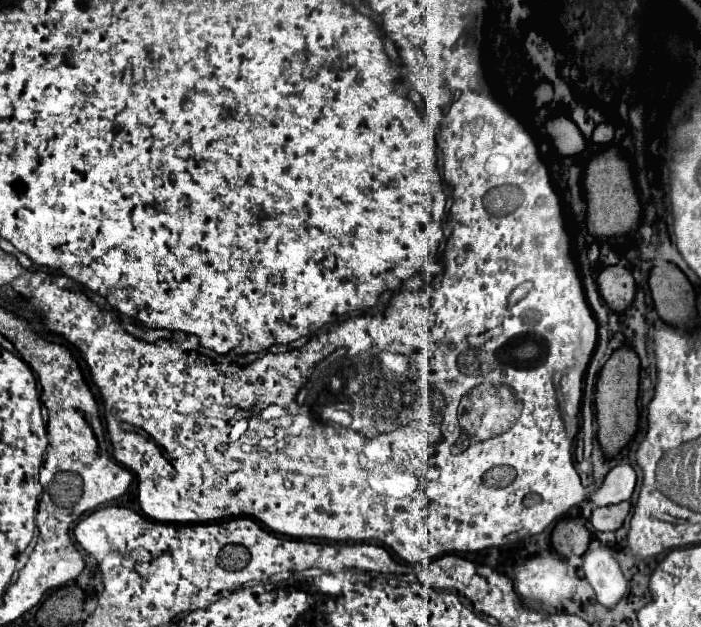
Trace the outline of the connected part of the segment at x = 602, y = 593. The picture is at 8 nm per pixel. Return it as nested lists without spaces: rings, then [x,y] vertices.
[[[609,548],[589,550],[583,556],[583,572],[593,586],[599,604],[605,608],[615,608],[625,594],[627,580]]]

